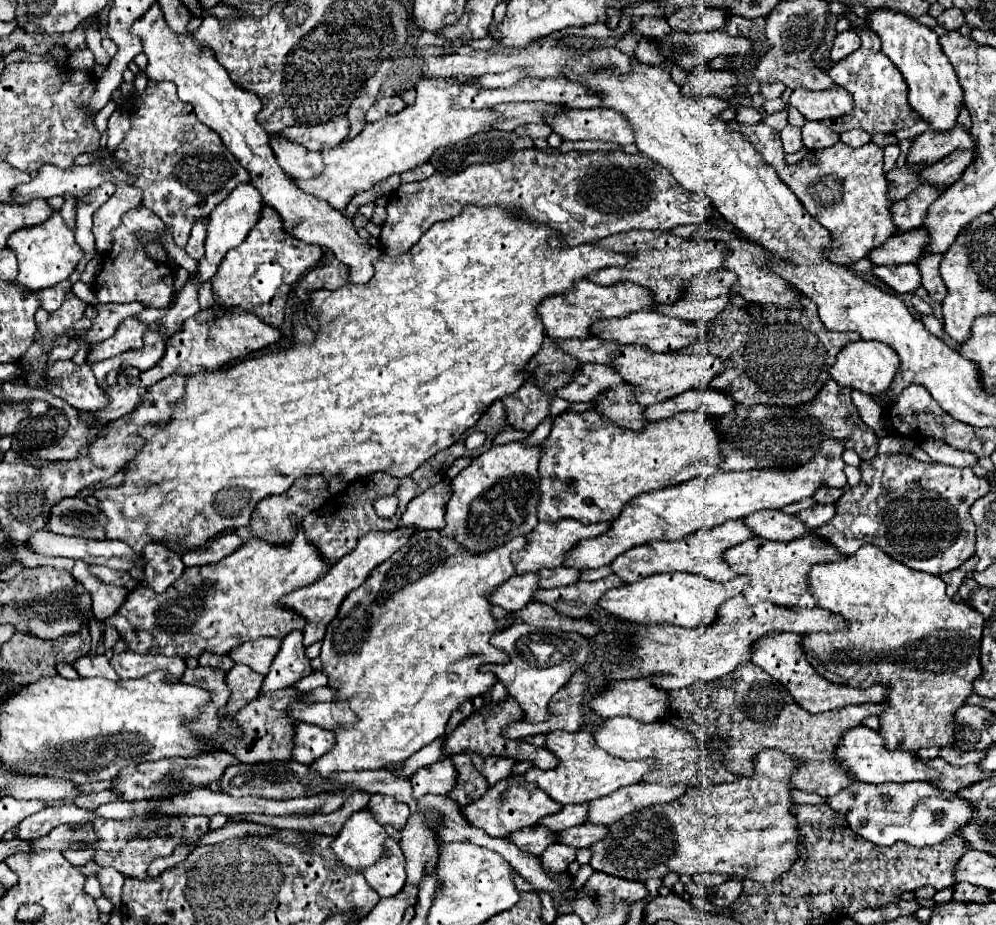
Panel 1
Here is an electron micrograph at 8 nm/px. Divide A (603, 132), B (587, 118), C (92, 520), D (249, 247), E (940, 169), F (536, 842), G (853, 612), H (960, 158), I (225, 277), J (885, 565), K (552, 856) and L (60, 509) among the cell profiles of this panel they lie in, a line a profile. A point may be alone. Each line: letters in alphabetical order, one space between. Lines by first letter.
A B
C L
D I
E H
F
G J
K

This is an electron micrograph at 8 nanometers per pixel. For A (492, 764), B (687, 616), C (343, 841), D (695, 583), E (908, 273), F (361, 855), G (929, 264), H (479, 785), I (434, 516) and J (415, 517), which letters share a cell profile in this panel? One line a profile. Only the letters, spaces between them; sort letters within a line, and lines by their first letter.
A
B D
C F
E
G
H
I J

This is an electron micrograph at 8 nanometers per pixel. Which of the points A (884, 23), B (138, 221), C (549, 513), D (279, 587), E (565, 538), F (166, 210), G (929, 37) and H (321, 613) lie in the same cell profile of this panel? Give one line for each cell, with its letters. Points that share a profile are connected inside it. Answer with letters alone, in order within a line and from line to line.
A G
B
C
D
E
F
H

